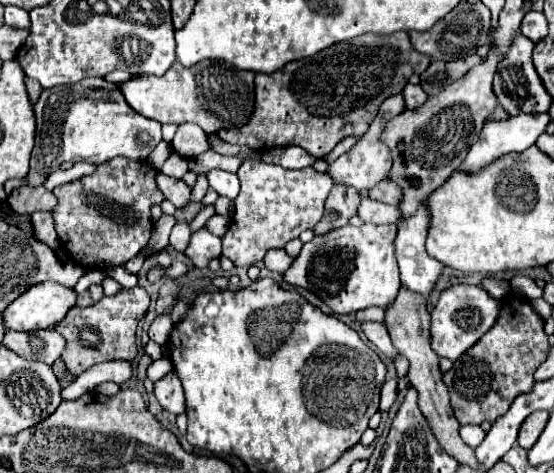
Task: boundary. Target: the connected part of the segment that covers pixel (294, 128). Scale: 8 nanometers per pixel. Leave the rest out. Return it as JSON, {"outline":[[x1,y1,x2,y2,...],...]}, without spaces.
{"outline":[[405,31,393,35,369,33,337,43,313,57,293,61,277,73,259,73,255,77,255,111,249,123,221,129,217,135,227,143,257,151,299,145,313,157,323,157,341,139,361,137,375,119,381,103,401,93,409,77,413,73,421,75,429,63,431,59,413,47]]}

